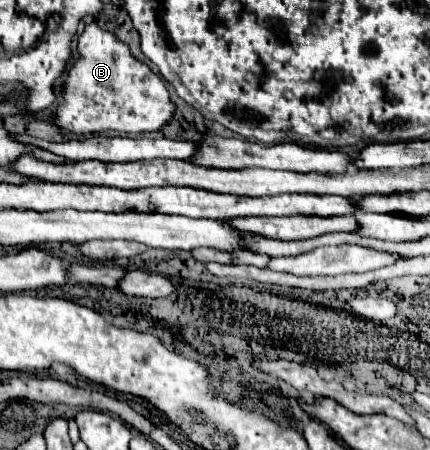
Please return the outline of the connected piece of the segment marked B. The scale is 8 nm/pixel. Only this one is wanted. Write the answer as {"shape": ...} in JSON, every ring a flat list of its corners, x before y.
{"shape":[[96,22,86,24,78,36,80,58,68,70,68,78,60,90,60,104,54,110,54,126,68,134,94,132,156,132,172,122,176,104,172,102,164,82,136,60,130,48,116,38,114,32,102,30]]}

